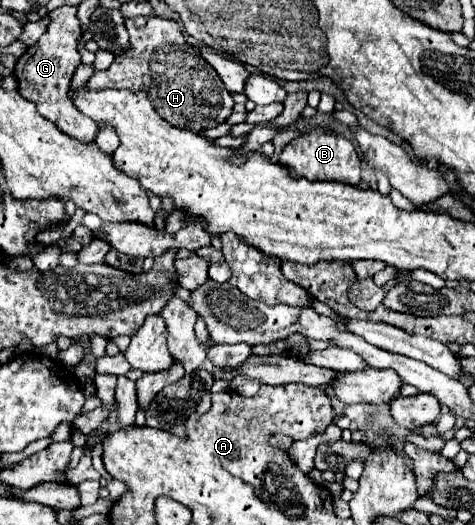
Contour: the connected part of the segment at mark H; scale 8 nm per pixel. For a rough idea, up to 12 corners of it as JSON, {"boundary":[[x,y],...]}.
{"boundary":[[127,18],[131,50],[89,88],[145,88],[193,132],[235,104],[175,20]]}

